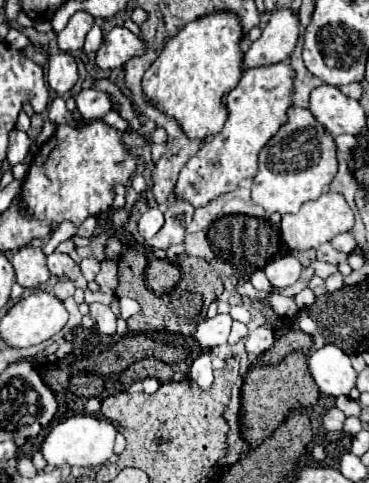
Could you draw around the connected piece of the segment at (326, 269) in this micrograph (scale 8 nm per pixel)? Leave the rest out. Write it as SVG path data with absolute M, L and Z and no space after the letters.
M319 260L313 262L311 267L314 269L315 274L321 277L323 280L327 279L327 277L338 271L338 268L335 265Z

